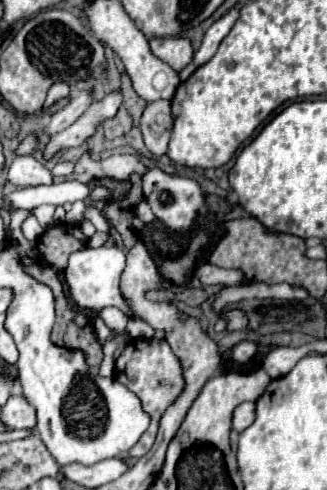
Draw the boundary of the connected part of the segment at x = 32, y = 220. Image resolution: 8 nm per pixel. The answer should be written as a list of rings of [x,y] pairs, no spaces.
[[[28,214],[28,216],[26,216],[26,220],[22,222],[22,234],[30,234],[30,238],[34,238],[34,236],[36,236],[36,240],[38,240],[38,238],[42,236],[42,232],[44,232],[44,228],[38,224],[36,216]]]

